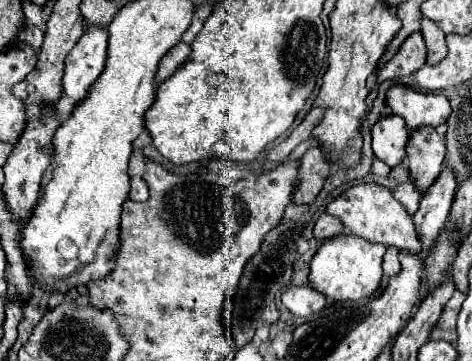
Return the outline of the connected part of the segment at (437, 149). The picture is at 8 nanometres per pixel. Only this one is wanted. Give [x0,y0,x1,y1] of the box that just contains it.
[406,125,446,191]

